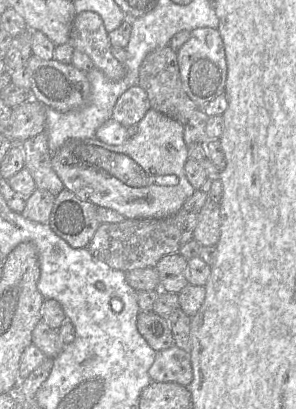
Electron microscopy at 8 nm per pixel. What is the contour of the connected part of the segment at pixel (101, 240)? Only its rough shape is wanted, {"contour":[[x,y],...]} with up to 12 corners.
{"contour":[[208,193],[174,215],[101,223],[87,248],[112,269],[154,268],[193,239]]}

